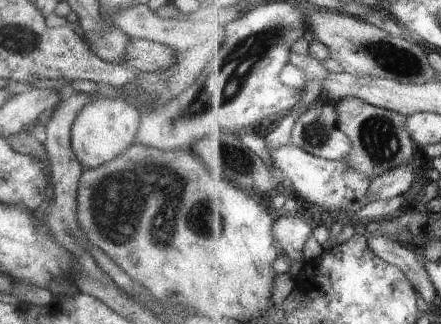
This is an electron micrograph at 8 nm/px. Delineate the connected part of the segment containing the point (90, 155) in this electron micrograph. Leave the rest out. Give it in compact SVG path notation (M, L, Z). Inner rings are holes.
M95 96L81 108L70 127L70 148L83 169L101 165L124 152L134 143L140 120L138 109L123 99Z

